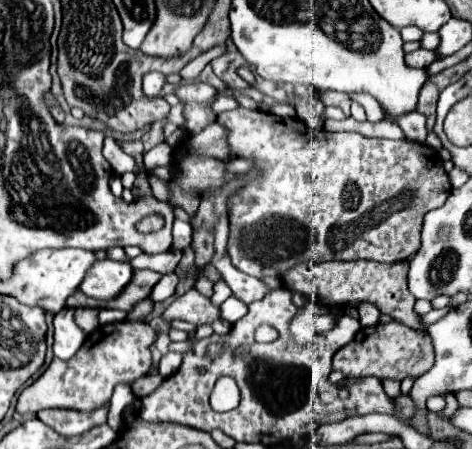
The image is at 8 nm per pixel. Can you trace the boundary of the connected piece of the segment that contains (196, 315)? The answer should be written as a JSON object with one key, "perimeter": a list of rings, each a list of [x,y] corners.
{"perimeter":[[[190,289],[178,297],[166,311],[166,319],[182,319],[196,325],[214,325],[220,319],[220,307],[216,307],[210,297],[202,295],[198,289]]]}

